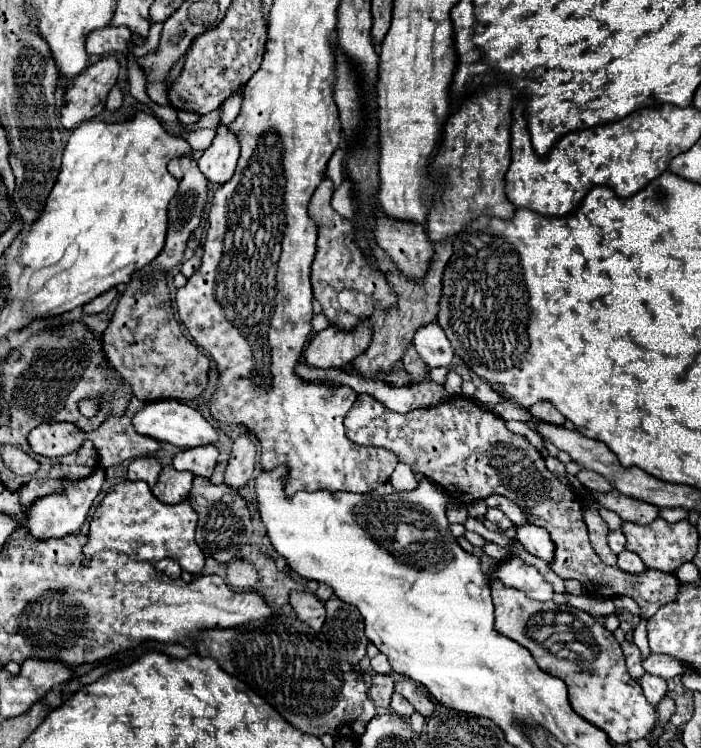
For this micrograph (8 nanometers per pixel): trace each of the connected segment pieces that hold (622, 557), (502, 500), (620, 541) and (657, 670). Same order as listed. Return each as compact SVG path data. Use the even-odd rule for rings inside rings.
M624 549L620 555L618 555L618 563L616 563L622 571L626 571L626 573L642 573L642 571L646 571L644 569L644 563L640 561L640 557L636 555L636 553L632 553L632 551L628 551L628 549Z
M490 495L488 499L486 499L486 505L488 507L496 507L496 509L500 509L514 525L522 525L522 523L526 523L526 515L522 513L522 509L514 503L514 501L510 501L510 499L506 499L506 497L502 497L502 495Z
M622 529L610 531L610 535L608 535L608 545L610 545L610 549L612 549L616 555L624 549L624 533L622 533Z
M650 653L644 661L642 661L642 667L652 673L652 675L658 675L662 679L672 679L676 675L682 675L684 673L684 665L670 657L670 655L656 655L656 653Z

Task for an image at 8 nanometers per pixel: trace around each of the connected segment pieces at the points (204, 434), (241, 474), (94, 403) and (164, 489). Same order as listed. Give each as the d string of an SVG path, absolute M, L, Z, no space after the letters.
M162 399L162 401L148 401L144 407L132 417L132 425L140 435L148 435L158 441L166 441L178 449L192 449L200 445L214 445L218 443L216 429L192 407L188 407L182 401L174 399Z
M244 433L238 437L232 445L232 455L228 461L228 469L224 473L224 483L232 491L240 491L248 485L254 473L254 459L256 459L256 447L254 447L254 435Z
M82 399L80 401L80 413L86 417L96 415L96 411L100 409L100 401L98 399Z
M172 465L164 467L158 483L154 485L152 493L162 501L162 503L182 503L188 499L188 493L192 489L192 479L194 475L188 471L176 471Z

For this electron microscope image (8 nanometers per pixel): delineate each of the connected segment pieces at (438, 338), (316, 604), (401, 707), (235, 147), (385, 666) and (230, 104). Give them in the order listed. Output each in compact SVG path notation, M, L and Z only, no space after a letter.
M428 323L420 327L414 335L416 351L420 353L422 361L432 367L450 367L454 351L450 347L450 341L446 339L444 331L436 323Z
M294 591L290 595L290 605L298 613L298 617L304 623L308 623L308 627L312 627L314 631L320 631L320 627L326 619L326 609L324 609L324 603L314 593Z
M394 693L394 695L392 695L390 709L392 709L394 713L398 713L400 717L404 717L404 719L408 719L408 717L414 713L414 707L412 707L400 693Z
M218 127L212 145L198 159L198 167L210 183L224 185L234 175L238 155L240 145L236 141L236 135L230 133L228 127Z
M378 653L374 659L370 659L370 667L372 667L374 673L380 673L380 675L388 675L390 673L390 663L382 653Z
M234 95L234 97L226 99L224 105L220 107L220 121L218 121L218 125L230 125L236 119L236 115L238 115L240 105L242 105L242 97L240 95Z

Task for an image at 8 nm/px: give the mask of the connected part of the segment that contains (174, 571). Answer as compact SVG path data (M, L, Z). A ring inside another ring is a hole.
M160 559L160 561L154 563L154 567L156 567L158 573L164 573L164 575L168 575L172 579L178 579L180 573L182 573L182 567L174 559Z

